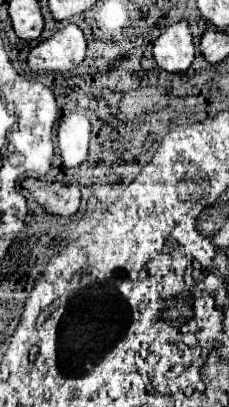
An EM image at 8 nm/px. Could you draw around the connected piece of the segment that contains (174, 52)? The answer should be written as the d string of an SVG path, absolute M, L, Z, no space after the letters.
M178 21L162 31L154 43L156 65L168 73L182 73L194 61L194 43L186 21Z

